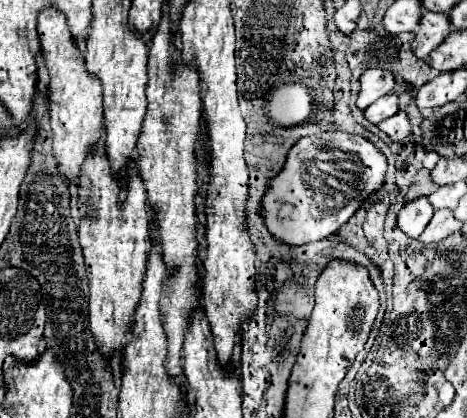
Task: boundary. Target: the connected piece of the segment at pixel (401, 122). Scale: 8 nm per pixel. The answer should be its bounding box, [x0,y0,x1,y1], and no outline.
[377,112,411,140]

